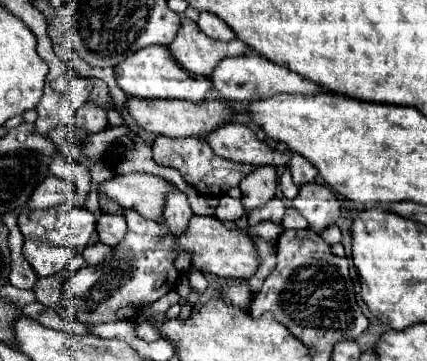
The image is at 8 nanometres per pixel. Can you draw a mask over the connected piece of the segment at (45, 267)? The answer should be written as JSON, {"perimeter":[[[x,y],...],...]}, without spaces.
{"perimeter":[[[24,238],[22,252],[38,276],[52,276],[52,274],[64,270],[66,262],[72,256],[70,248],[50,246],[42,238]]]}

